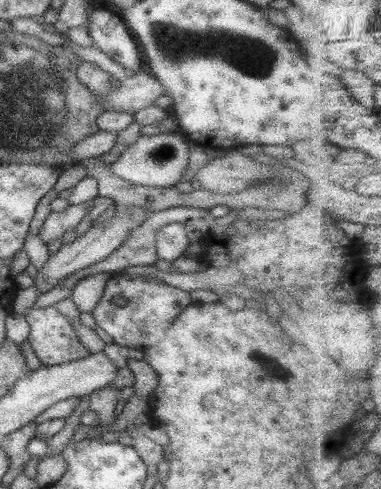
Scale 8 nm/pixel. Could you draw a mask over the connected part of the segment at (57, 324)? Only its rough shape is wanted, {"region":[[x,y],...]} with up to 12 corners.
{"region":[[54,307],[24,317],[27,341],[45,367],[89,351]]}

